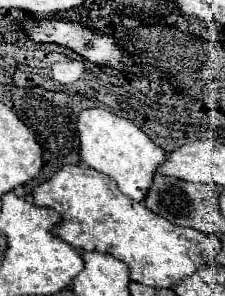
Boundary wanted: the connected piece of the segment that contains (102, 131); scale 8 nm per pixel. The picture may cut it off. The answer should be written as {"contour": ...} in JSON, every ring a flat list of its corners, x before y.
{"contour":[[90,108,78,114,80,158,90,168,116,180,118,188,136,202,142,202,152,186,158,166,166,160,166,152,156,146,136,124,116,116,104,108]]}

